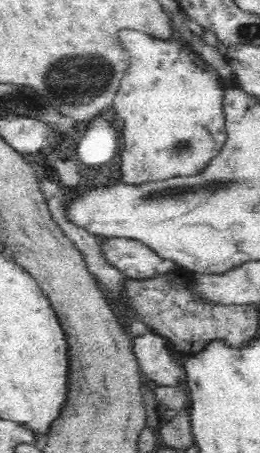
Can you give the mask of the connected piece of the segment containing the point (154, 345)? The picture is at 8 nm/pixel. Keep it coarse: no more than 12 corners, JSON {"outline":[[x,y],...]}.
{"outline":[[151,330],[132,339],[140,372],[157,385],[181,386],[165,337]]}

